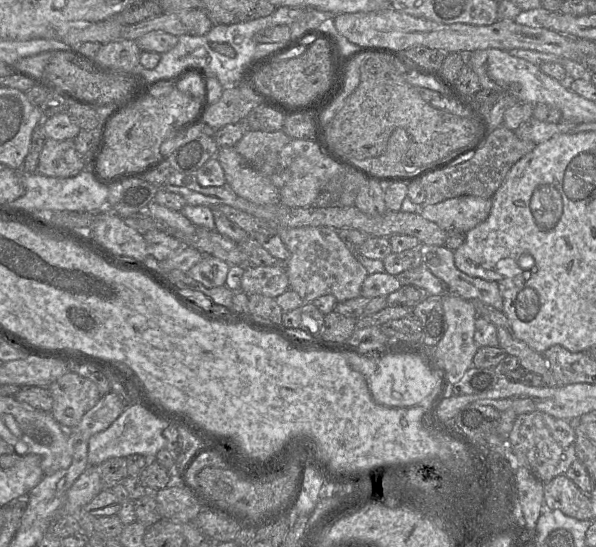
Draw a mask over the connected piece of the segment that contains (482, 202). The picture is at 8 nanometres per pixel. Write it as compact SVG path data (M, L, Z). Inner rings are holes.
M460 196L435 205L421 206L418 212L448 233L467 233L488 218L491 208L491 199Z

